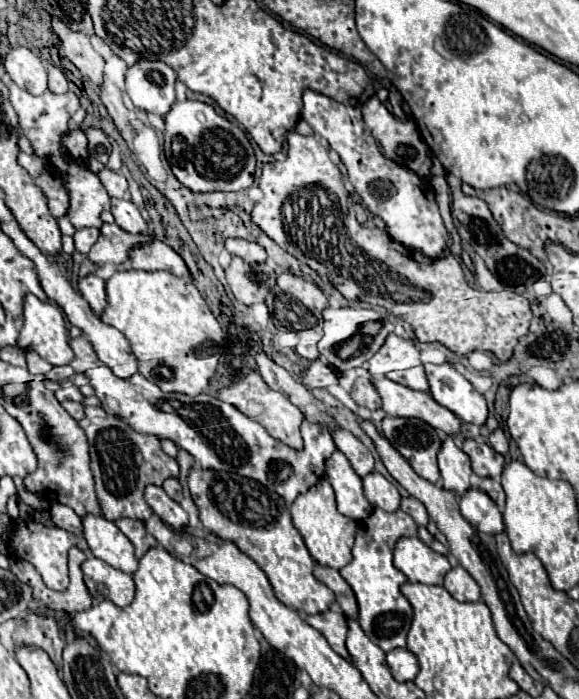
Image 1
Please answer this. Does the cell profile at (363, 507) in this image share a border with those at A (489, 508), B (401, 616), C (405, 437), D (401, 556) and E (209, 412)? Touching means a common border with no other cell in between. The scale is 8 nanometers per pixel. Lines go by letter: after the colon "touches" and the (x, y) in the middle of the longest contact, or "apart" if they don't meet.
A: apart
B: touches (366, 517)
C: apart
D: apart
E: touches (325, 462)

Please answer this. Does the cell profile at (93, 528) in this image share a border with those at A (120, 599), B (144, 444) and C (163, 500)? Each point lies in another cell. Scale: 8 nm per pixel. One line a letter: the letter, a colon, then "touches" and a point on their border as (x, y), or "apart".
A: touches (109, 564)
B: touches (107, 519)
C: apart

